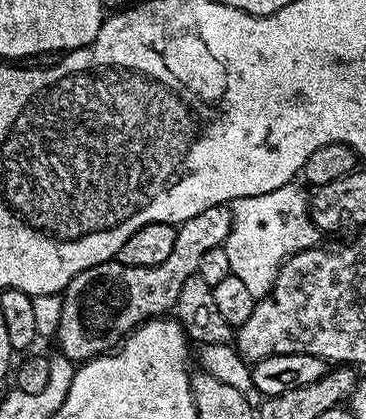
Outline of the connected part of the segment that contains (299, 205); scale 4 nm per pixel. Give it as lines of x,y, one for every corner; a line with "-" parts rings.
289,183
269,191
264,194
238,196
230,204
231,215
233,217
232,229
224,244
228,253
231,274
239,277
240,281
251,291
255,299
265,298
274,287
274,279
279,273
279,269
296,252
304,249
319,246
321,244
322,232
312,222
309,215
309,196

